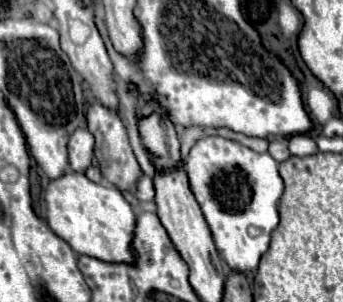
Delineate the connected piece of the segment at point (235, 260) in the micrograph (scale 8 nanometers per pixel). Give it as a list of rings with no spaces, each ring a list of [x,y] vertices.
[[[209,136],[203,140],[197,140],[193,148],[189,150],[189,156],[185,160],[185,168],[189,174],[191,190],[203,210],[203,216],[213,232],[215,246],[221,250],[221,256],[229,264],[231,270],[257,270],[257,262],[261,260],[261,254],[269,248],[269,236],[277,228],[279,222],[279,198],[283,194],[283,180],[277,172],[277,162],[269,154],[253,152],[247,146],[241,146],[233,140]]]

